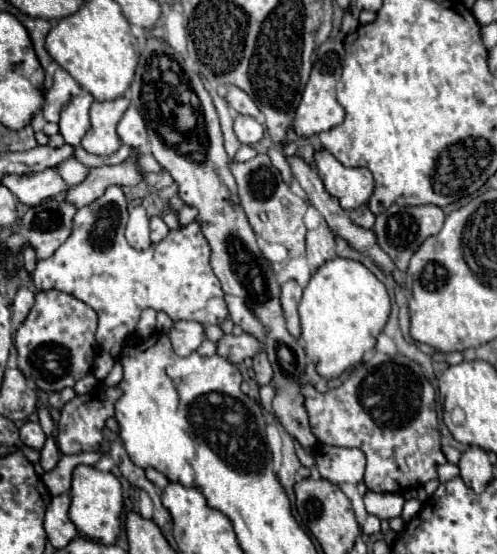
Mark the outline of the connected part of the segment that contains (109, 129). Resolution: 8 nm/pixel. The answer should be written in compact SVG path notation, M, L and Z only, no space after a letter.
M118 97L114 101L94 101L90 107L90 131L82 139L82 147L88 153L112 155L120 147L120 137L116 125L122 119L122 113L128 109L130 101Z

